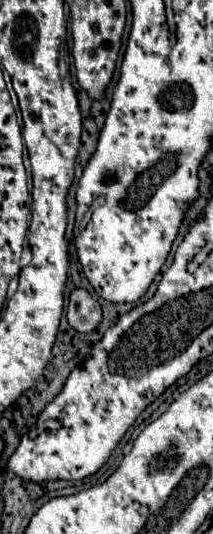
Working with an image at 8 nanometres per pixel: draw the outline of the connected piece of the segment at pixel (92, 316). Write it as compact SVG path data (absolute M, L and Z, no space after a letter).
M77 287L71 291L67 305L67 321L79 333L89 333L101 323L101 307L87 289Z

